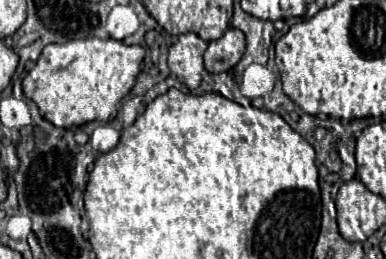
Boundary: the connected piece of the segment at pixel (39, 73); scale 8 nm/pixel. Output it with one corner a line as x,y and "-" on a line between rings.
68,40
64,44
48,44
36,66
22,80
22,90
36,102
42,118
60,128
80,126
92,120
108,122
116,114
120,100
132,90
140,64
144,60
142,46
128,46
120,40

